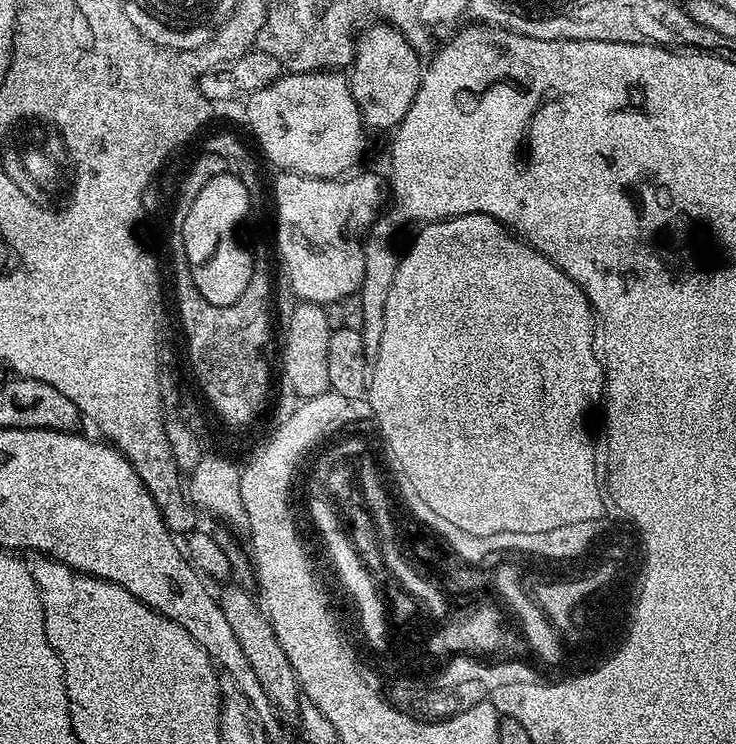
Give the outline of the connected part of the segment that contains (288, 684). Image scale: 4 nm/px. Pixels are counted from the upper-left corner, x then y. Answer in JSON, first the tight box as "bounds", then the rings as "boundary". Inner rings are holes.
{"bounds":[218,582,302,721],"boundary":[[[235,582],[225,583],[223,587],[225,588],[218,592],[222,615],[246,653],[250,667],[254,669],[254,675],[262,686],[262,692],[266,694],[266,698],[270,698],[273,712],[281,721],[298,721],[299,700],[302,695],[300,683],[294,674],[294,666],[290,666],[290,658],[286,658],[286,650],[282,650],[282,642],[278,642],[278,634],[274,634],[274,626],[268,621],[267,611],[247,587],[241,587]]]}

